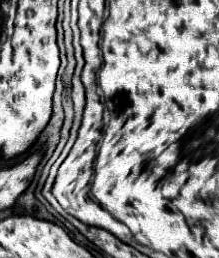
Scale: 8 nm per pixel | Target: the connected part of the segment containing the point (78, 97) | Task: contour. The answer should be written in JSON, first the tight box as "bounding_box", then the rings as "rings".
{"bounding_box":[59,65,85,161],"rings":[[[77,65],[77,67],[75,67],[75,75],[73,75],[71,99],[73,99],[73,105],[75,105],[75,123],[73,123],[73,129],[71,129],[71,137],[69,137],[65,149],[63,149],[61,157],[59,157],[61,161],[67,157],[71,145],[73,145],[73,141],[75,141],[75,133],[77,133],[77,129],[79,129],[79,119],[81,119],[81,113],[83,113],[83,107],[85,107],[85,89],[83,89],[83,83],[81,83],[81,79],[79,79],[81,69],[83,69],[83,65]]]}

